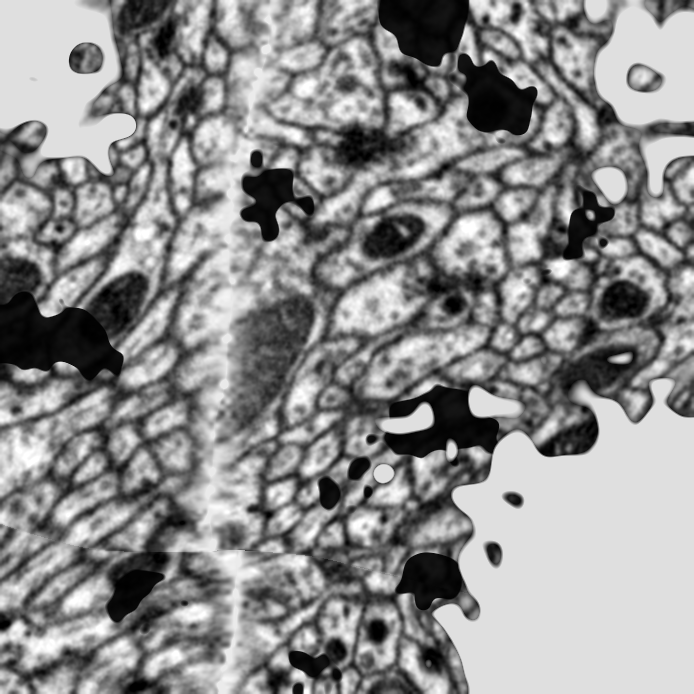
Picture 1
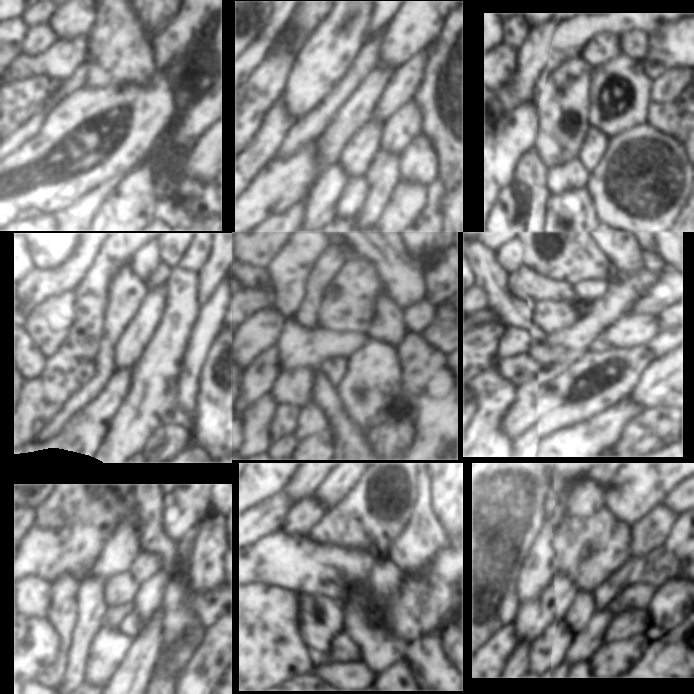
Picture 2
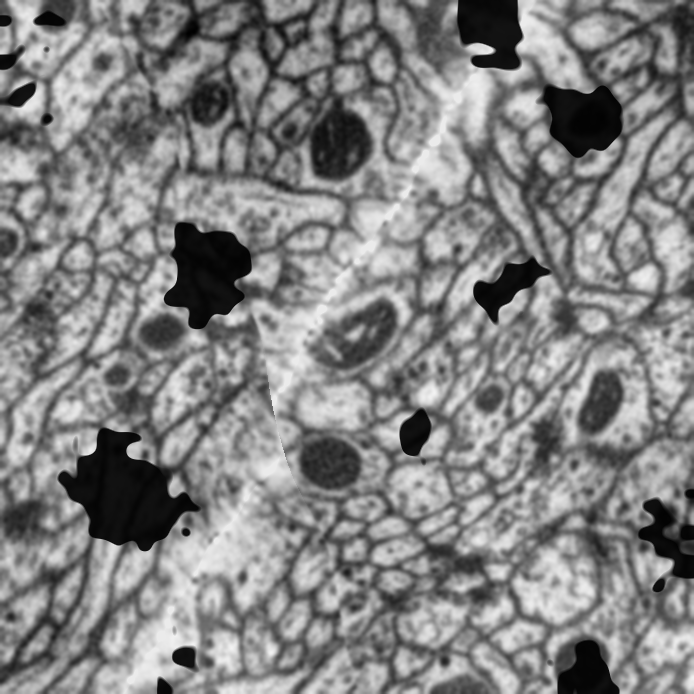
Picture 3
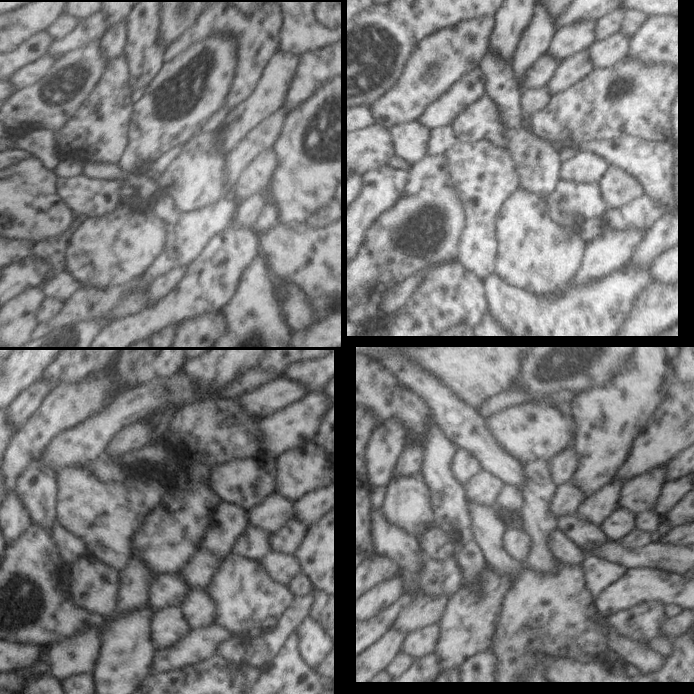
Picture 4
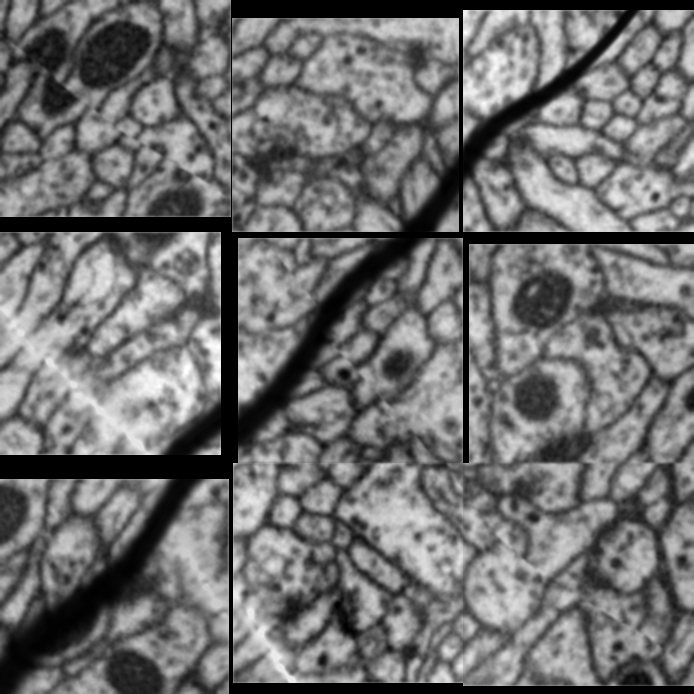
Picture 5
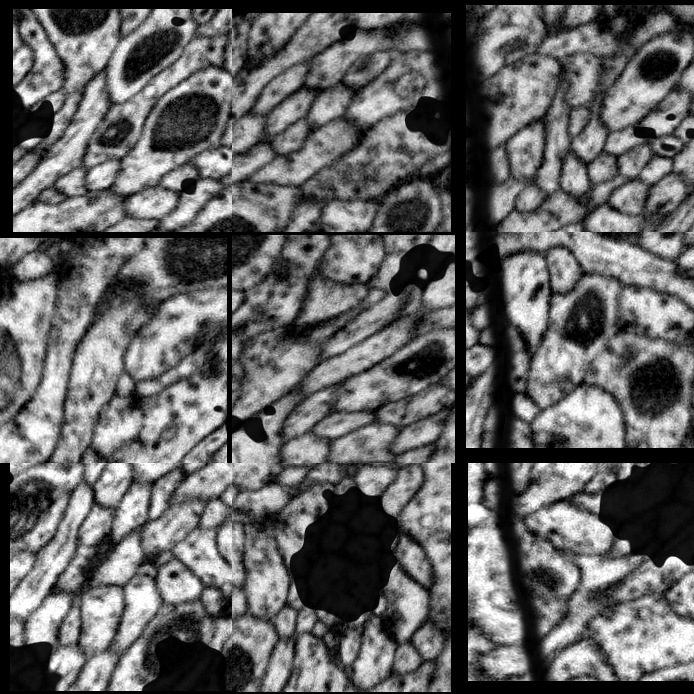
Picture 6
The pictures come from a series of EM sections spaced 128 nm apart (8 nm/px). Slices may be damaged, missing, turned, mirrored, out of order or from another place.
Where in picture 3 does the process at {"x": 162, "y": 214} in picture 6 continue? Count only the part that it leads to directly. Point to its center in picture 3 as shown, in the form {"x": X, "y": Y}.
{"x": 141, "y": 245}

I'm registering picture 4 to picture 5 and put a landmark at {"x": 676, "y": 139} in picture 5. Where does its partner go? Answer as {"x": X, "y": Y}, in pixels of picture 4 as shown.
{"x": 684, "y": 551}

